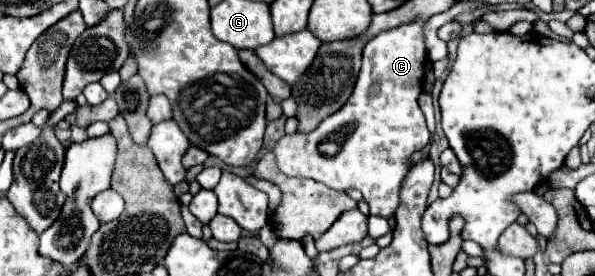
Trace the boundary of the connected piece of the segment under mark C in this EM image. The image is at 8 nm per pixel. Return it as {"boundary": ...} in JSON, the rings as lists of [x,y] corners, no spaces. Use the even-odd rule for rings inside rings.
{"boundary":[[[418,20],[418,22],[406,24],[406,26],[388,30],[388,32],[380,32],[376,38],[372,38],[366,44],[364,56],[362,56],[362,70],[358,74],[354,92],[348,98],[348,102],[336,114],[328,116],[314,132],[286,134],[284,138],[280,138],[276,142],[272,152],[276,156],[276,164],[278,164],[280,172],[284,172],[288,176],[314,178],[338,192],[360,190],[364,200],[368,202],[372,214],[376,214],[376,216],[390,218],[396,212],[398,192],[400,192],[400,184],[410,168],[410,156],[414,152],[422,150],[430,140],[430,132],[428,132],[424,114],[418,106],[418,96],[422,92],[422,80],[424,80],[424,68],[426,68],[426,46],[424,46],[424,36],[422,36],[422,24],[424,22]],[[342,128],[348,128],[350,132],[346,136],[340,136]],[[332,136],[340,138],[340,150],[336,156],[328,158],[328,156],[320,154],[318,146],[322,142],[330,140]]]}

